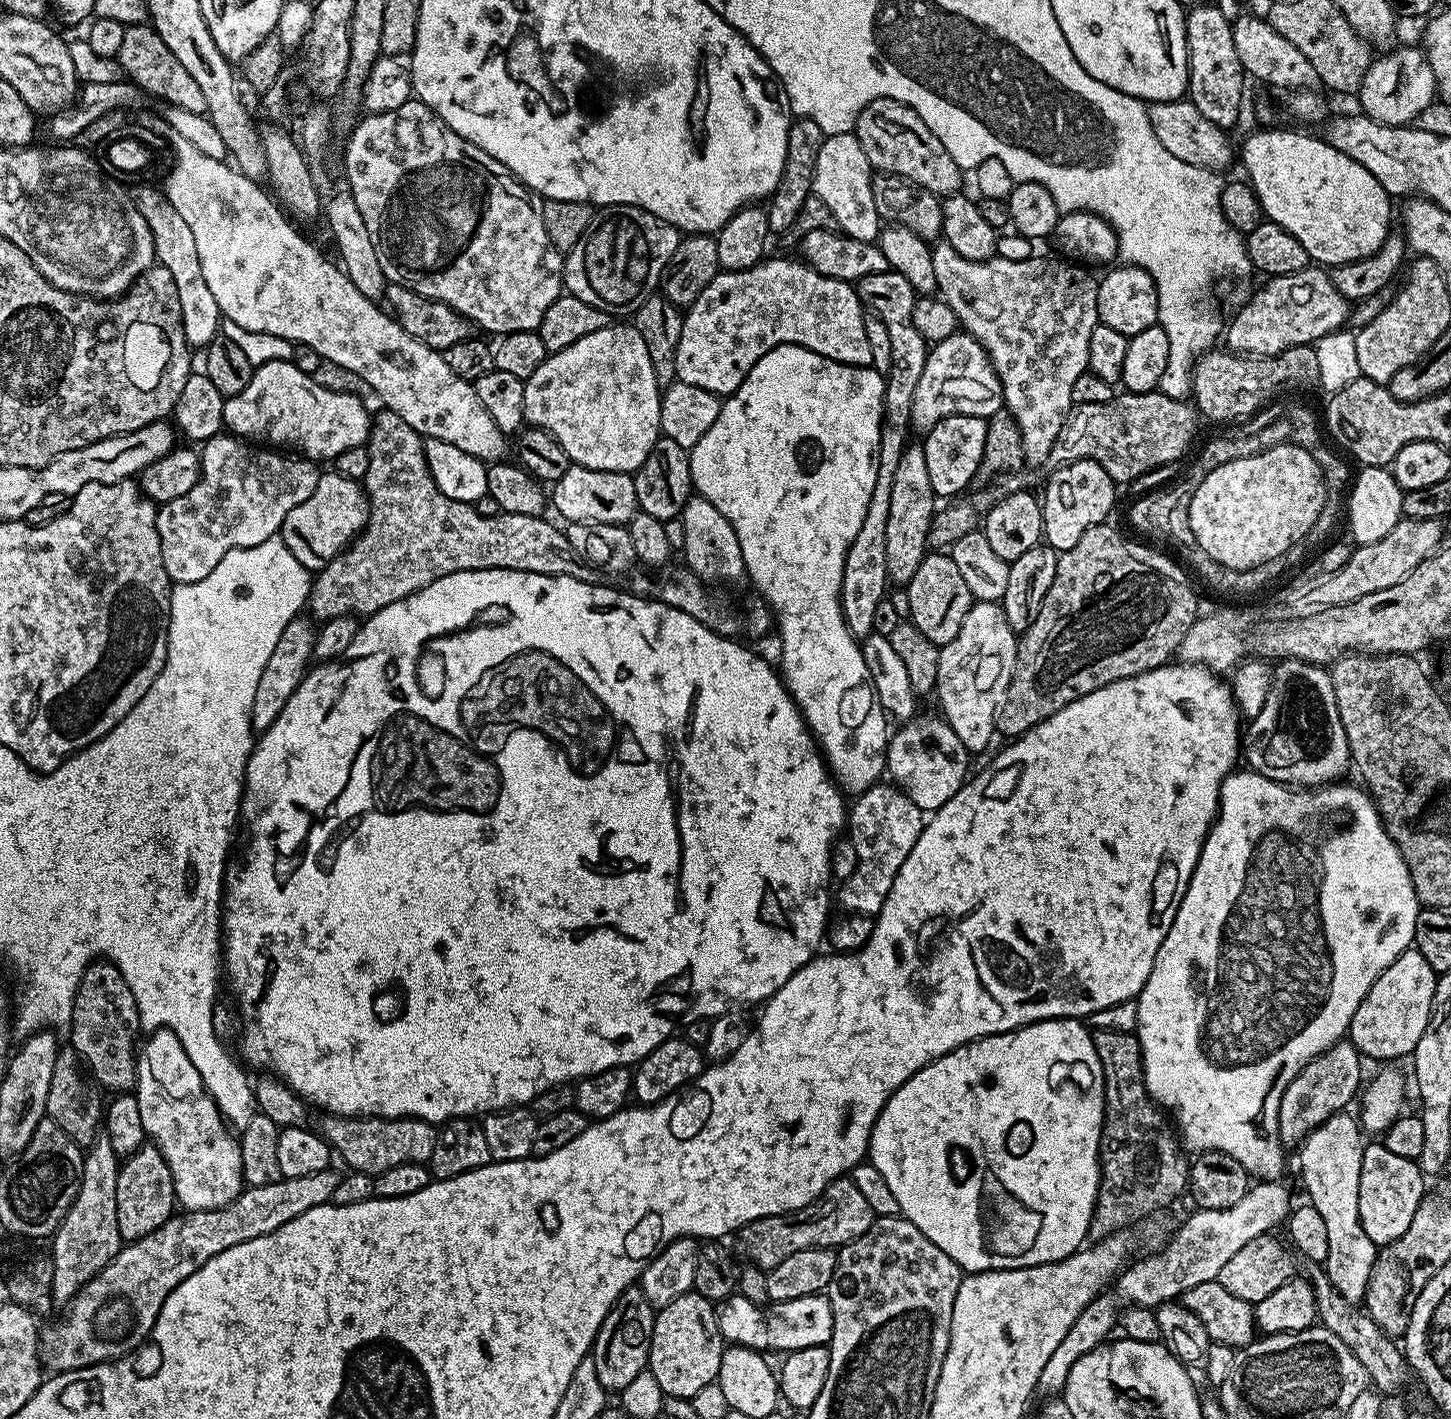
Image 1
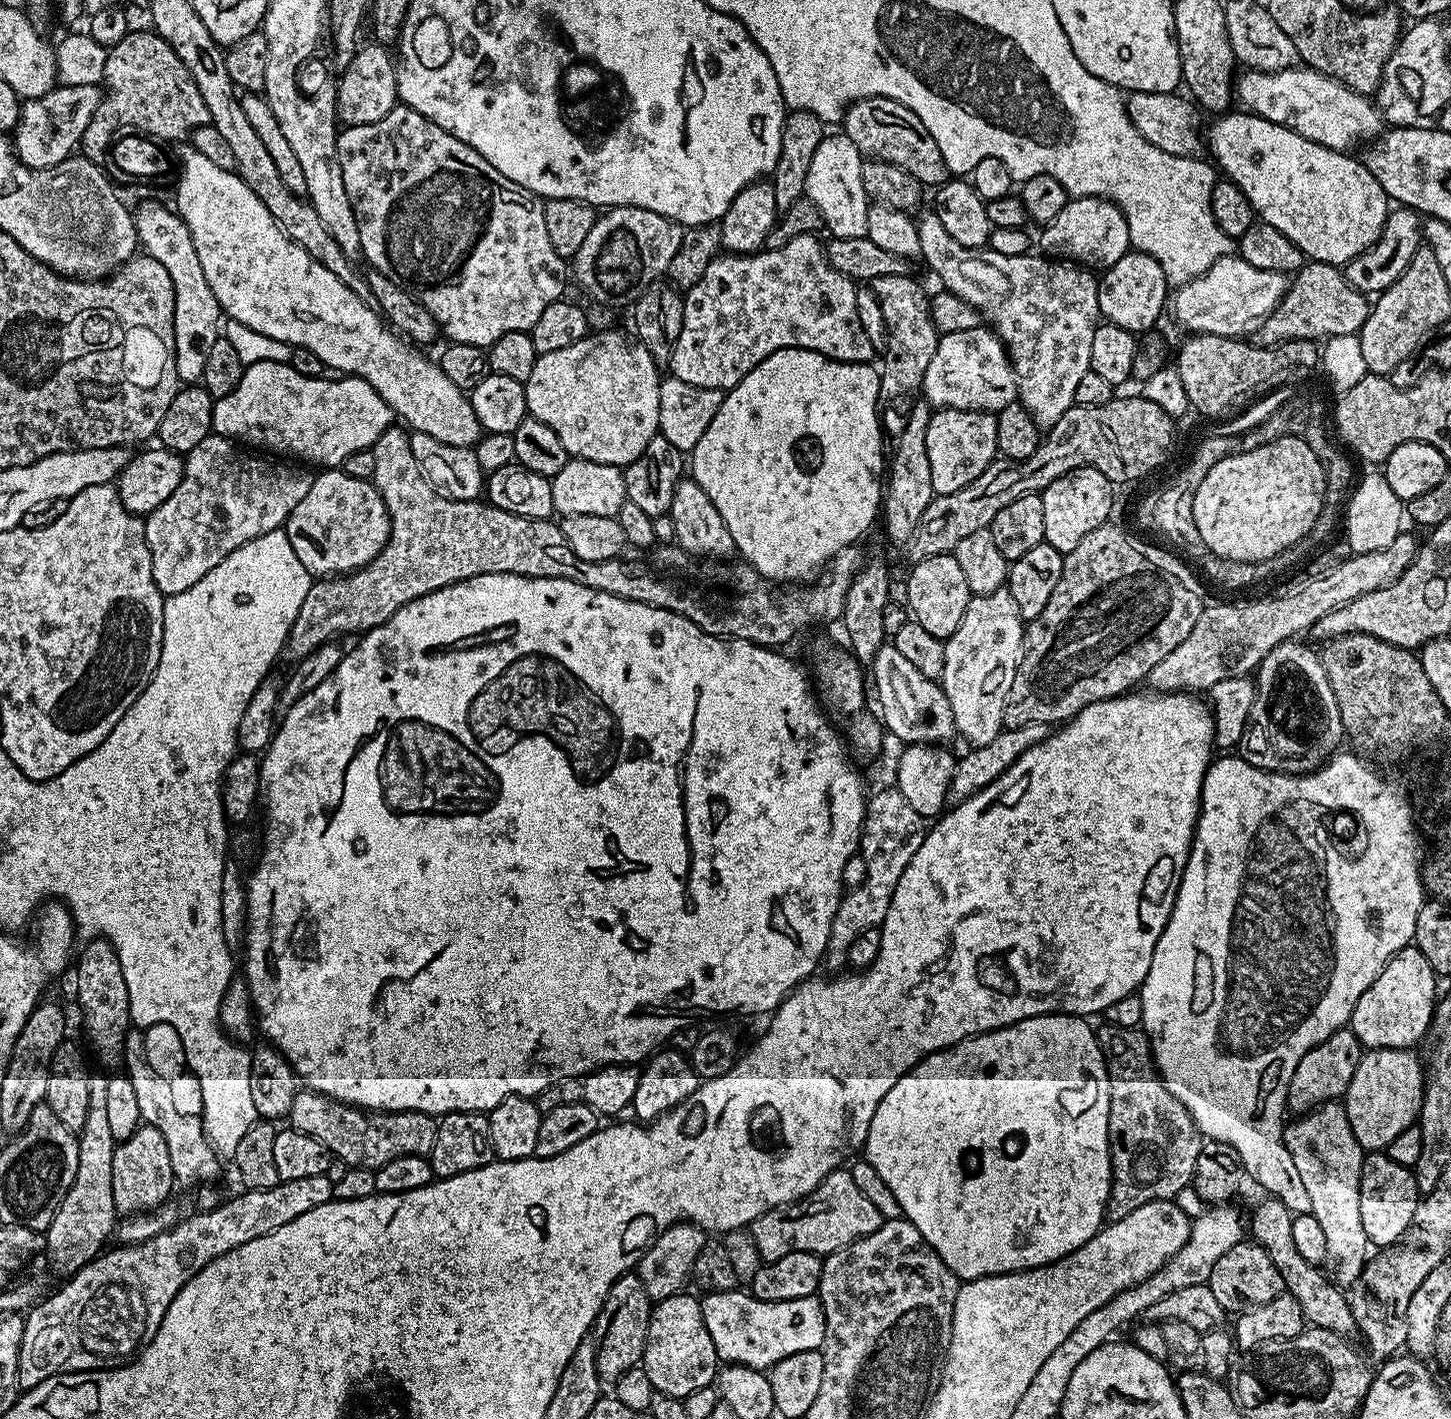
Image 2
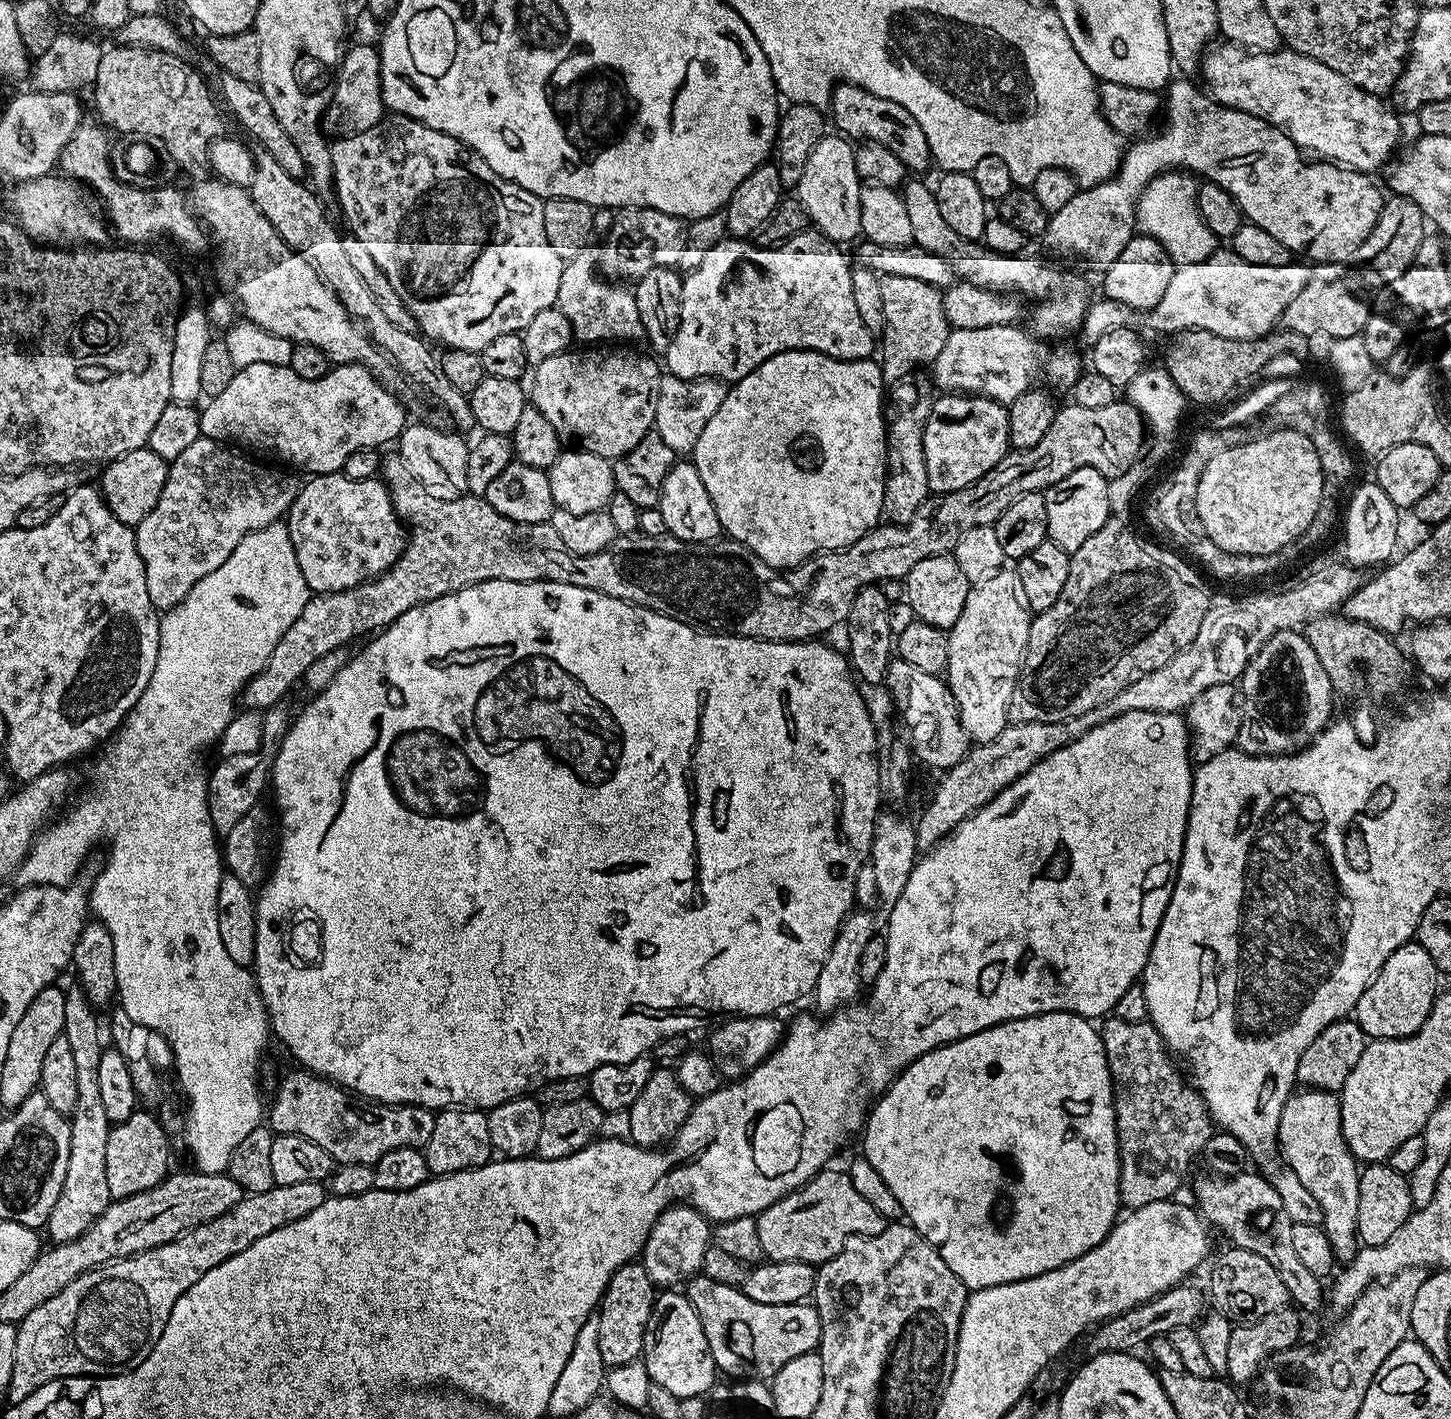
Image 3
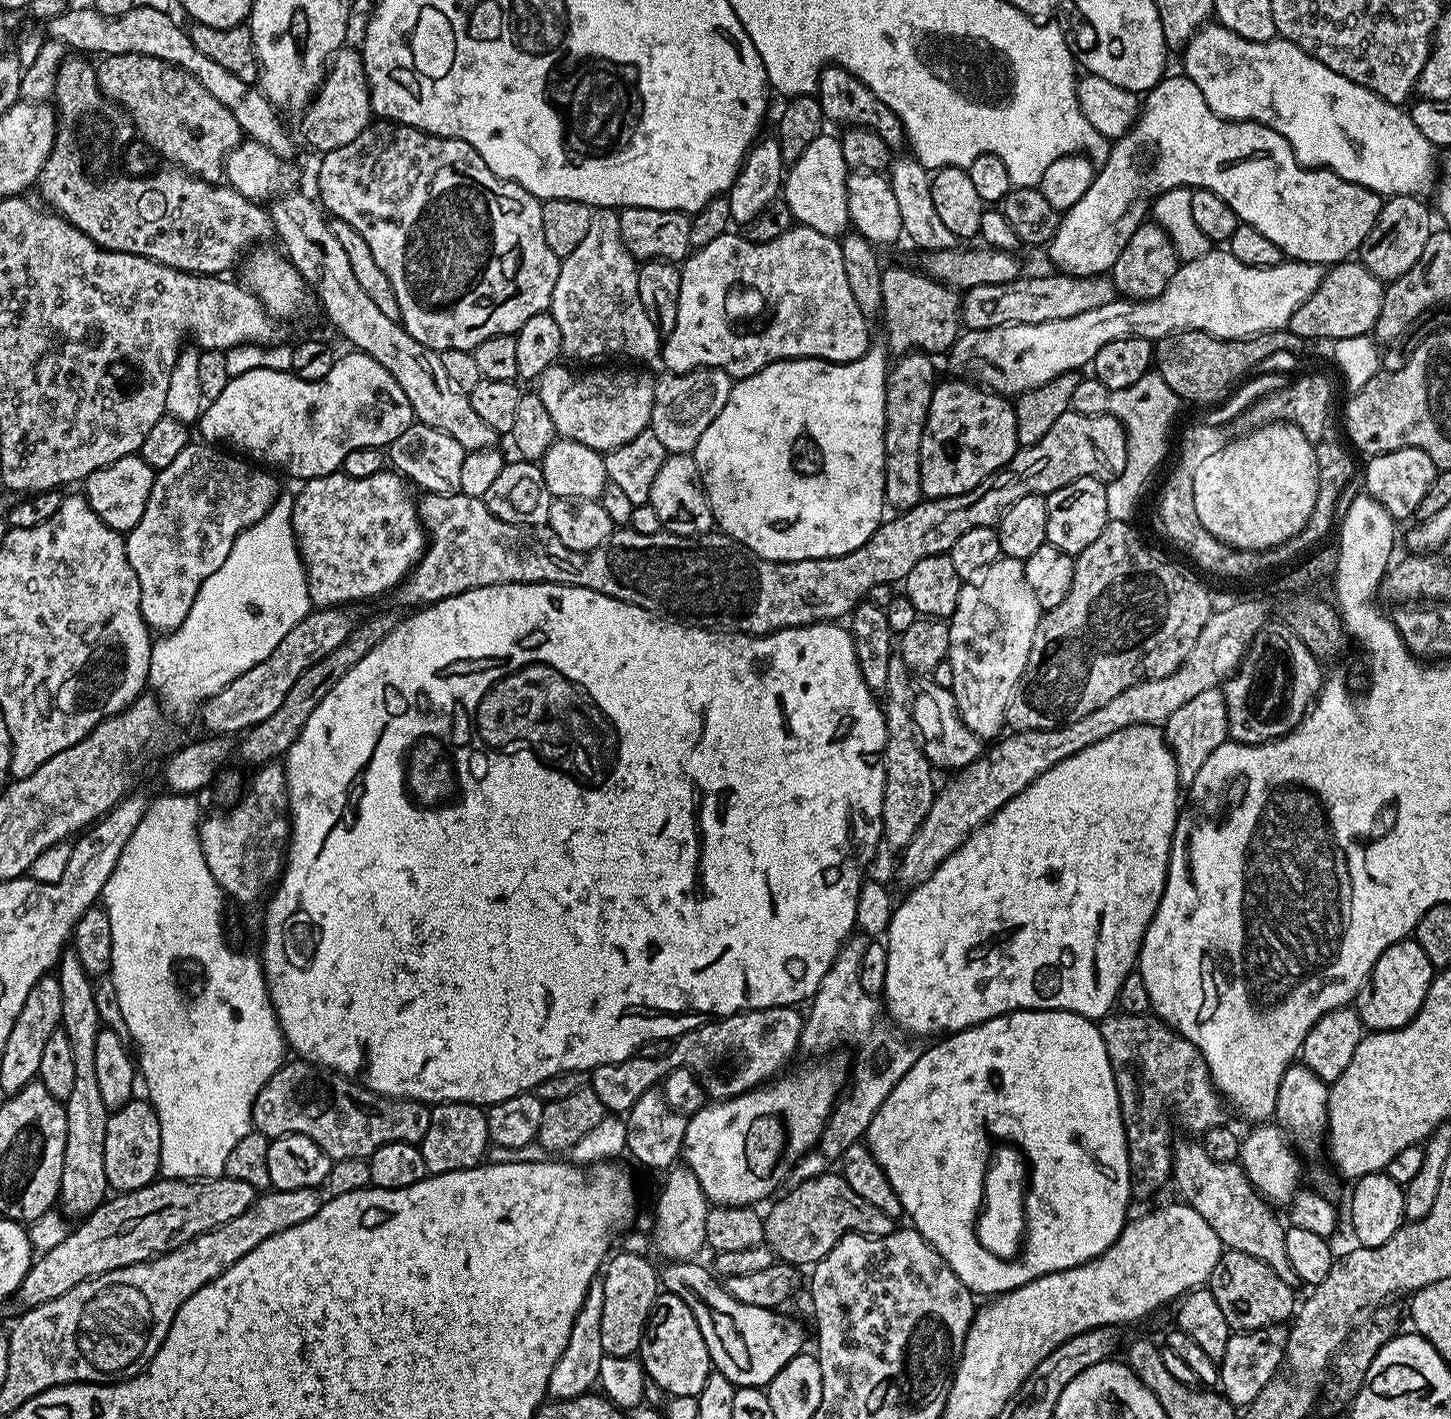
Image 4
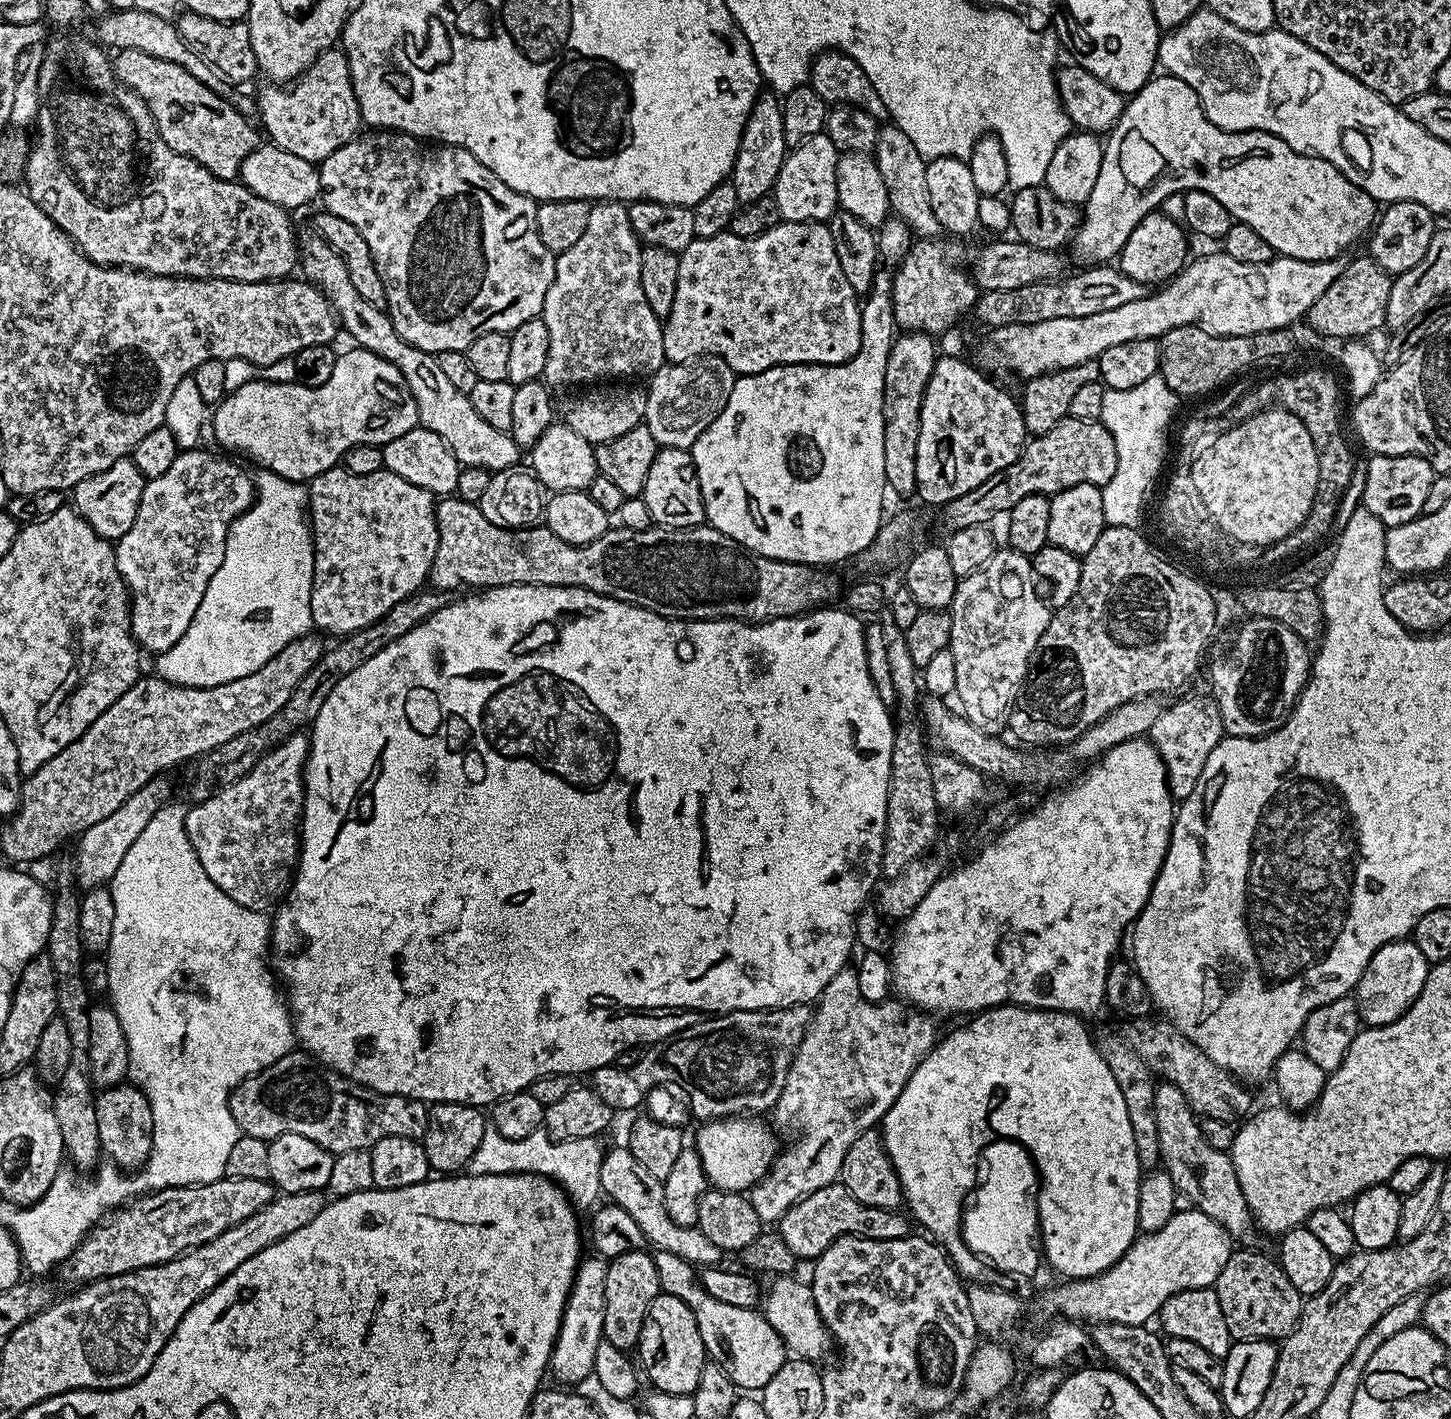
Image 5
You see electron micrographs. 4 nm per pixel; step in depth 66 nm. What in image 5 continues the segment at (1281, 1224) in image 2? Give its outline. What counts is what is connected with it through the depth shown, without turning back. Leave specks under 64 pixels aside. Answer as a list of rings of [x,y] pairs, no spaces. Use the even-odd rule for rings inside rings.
[[[1160,1082],[1152,1089],[1152,1117],[1156,1123],[1156,1145],[1160,1147],[1160,1164],[1173,1180],[1177,1193],[1189,1200],[1197,1212],[1206,1214],[1218,1226],[1228,1231],[1233,1238],[1253,1231],[1252,1212],[1244,1197],[1241,1177],[1236,1177],[1233,1157],[1228,1152],[1219,1152],[1202,1138],[1200,1120],[1182,1090],[1176,1084]]]

